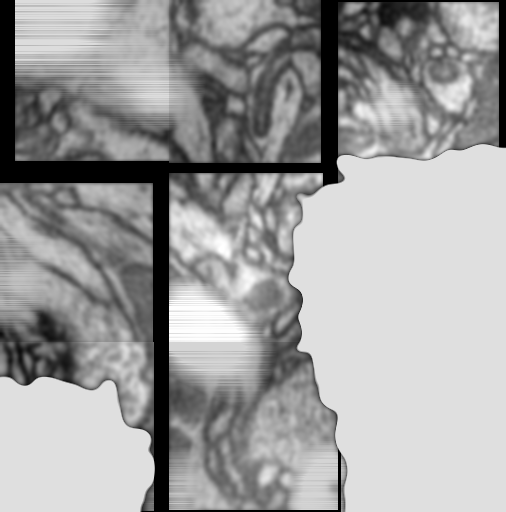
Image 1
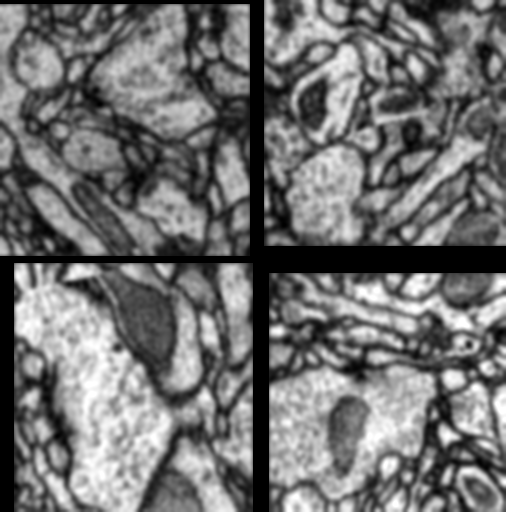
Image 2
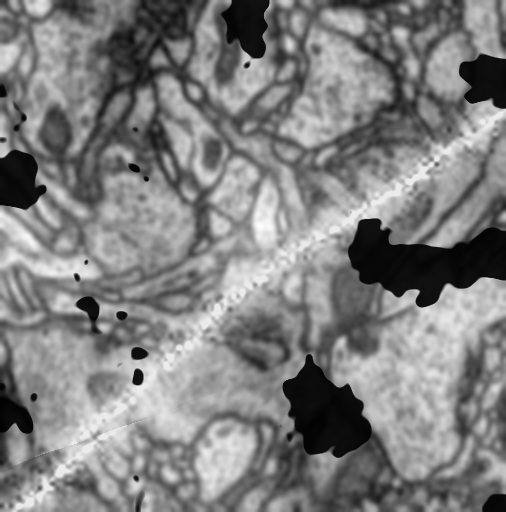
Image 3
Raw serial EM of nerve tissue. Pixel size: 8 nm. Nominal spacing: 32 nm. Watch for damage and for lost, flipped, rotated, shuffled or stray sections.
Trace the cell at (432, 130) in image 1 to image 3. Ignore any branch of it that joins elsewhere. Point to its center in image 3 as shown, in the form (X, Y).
(27, 62)

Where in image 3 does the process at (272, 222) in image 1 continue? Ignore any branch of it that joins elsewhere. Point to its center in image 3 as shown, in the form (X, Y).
(237, 188)

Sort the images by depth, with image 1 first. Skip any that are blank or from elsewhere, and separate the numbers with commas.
1, 2, 3

